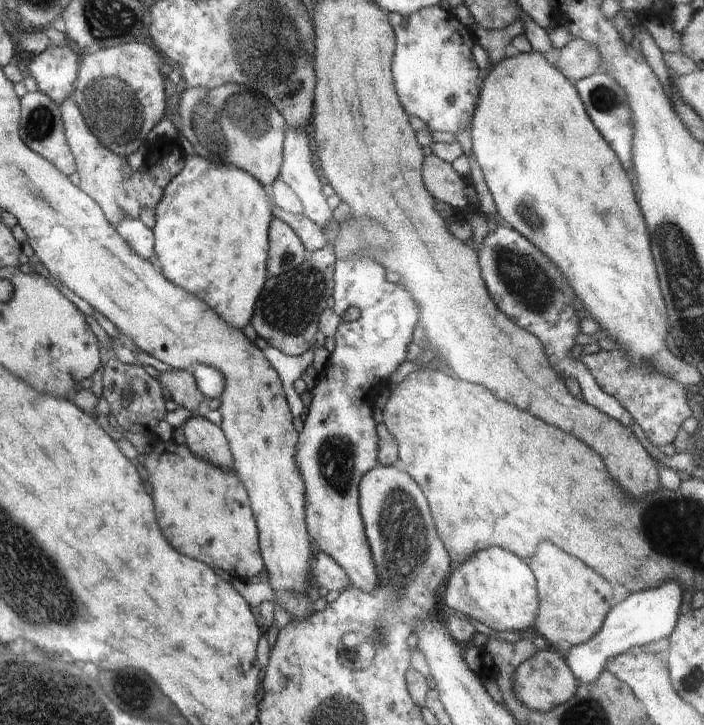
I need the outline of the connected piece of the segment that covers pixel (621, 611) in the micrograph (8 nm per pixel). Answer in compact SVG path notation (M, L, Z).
M676 582L662 584L658 588L630 593L618 602L605 616L602 628L588 641L572 645L565 661L579 683L593 683L606 669L610 659L630 650L632 646L642 646L668 638L675 629L678 610L682 602L682 590Z

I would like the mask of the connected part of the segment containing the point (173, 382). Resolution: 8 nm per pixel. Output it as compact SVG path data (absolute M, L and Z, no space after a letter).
M193 370L163 372L157 378L162 386L166 386L172 394L172 400L178 404L178 407L188 408L195 411L202 400L203 394L197 387Z

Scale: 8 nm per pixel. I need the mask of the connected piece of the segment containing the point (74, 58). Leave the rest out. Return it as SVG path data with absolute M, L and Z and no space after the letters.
M74 45L52 47L42 51L28 66L29 75L34 78L38 91L47 94L61 105L74 92L74 80L82 54L72 52Z

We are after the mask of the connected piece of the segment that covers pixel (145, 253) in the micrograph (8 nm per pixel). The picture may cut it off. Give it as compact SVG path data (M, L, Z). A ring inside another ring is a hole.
M128 216L119 222L114 228L121 234L131 250L140 258L155 262L154 243L155 236L151 228L148 228L139 218Z

